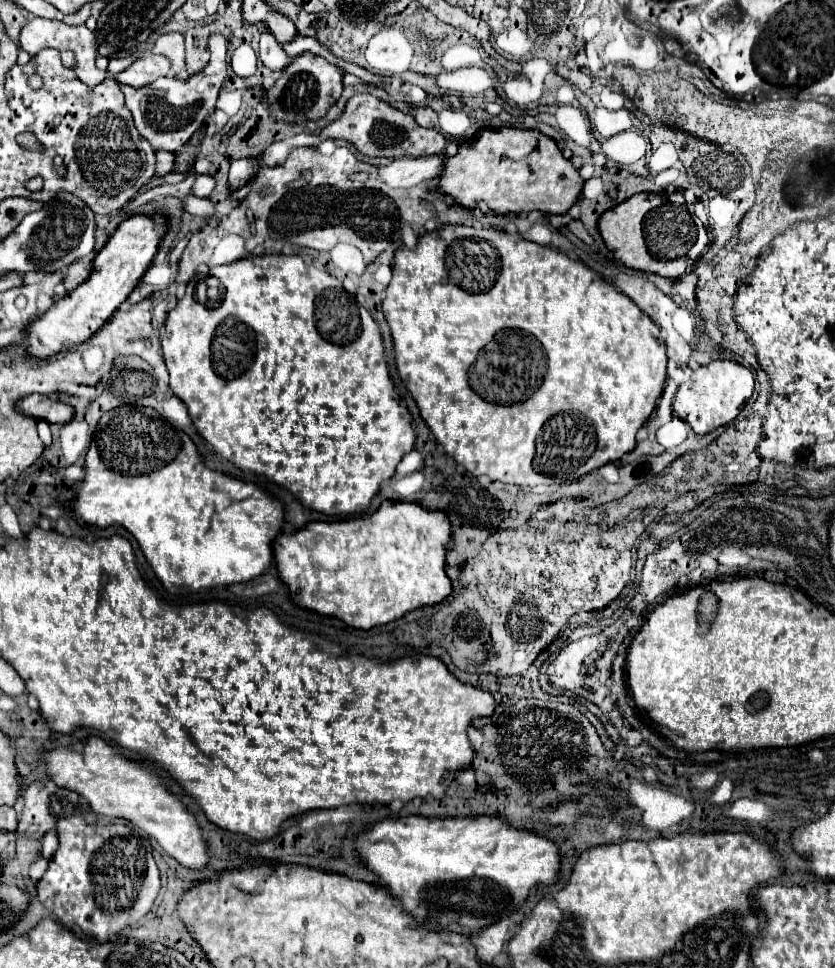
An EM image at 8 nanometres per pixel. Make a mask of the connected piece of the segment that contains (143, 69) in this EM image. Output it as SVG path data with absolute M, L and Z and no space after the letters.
M143 55L139 57L129 69L117 75L117 81L131 87L145 87L151 85L155 79L169 75L171 61L161 55Z

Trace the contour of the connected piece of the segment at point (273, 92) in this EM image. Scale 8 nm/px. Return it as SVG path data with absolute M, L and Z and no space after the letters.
M303 53L283 69L281 77L273 87L265 89L261 95L261 103L267 105L267 111L277 123L299 123L299 121L317 121L321 119L329 107L339 99L343 91L343 71L323 57L313 53Z

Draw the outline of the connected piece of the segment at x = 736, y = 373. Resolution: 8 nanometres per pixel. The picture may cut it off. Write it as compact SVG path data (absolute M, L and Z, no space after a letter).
M717 359L717 361L711 361L709 365L701 365L699 369L695 369L691 377L679 385L675 393L673 413L683 421L687 421L695 433L705 435L733 421L745 407L751 393L753 393L751 371L735 359Z

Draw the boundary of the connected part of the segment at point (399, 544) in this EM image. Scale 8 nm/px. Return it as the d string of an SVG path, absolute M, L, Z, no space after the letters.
M385 501L375 513L359 519L343 521L313 521L291 535L275 539L275 561L281 579L291 591L291 599L321 615L337 617L351 627L371 629L403 617L409 611L437 605L453 593L453 583L447 577L447 551L453 541L451 521L439 509L423 509L419 503Z

